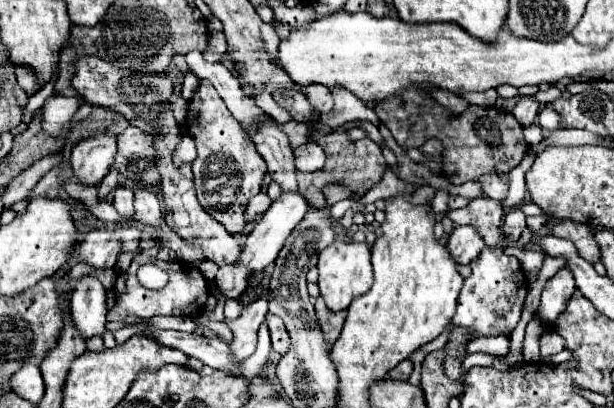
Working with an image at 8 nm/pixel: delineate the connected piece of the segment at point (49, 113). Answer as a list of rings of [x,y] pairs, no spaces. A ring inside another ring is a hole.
[[[53,93],[49,99],[45,99],[41,107],[41,129],[49,137],[61,137],[65,135],[73,115],[81,107],[81,97],[65,97],[61,93]]]

